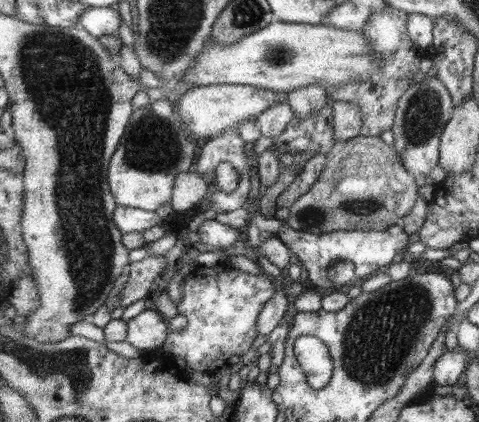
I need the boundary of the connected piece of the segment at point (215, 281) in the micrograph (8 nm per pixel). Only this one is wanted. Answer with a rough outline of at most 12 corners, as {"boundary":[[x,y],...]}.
{"boundary":[[199,266],[163,352],[213,376],[253,346],[267,272]]}

